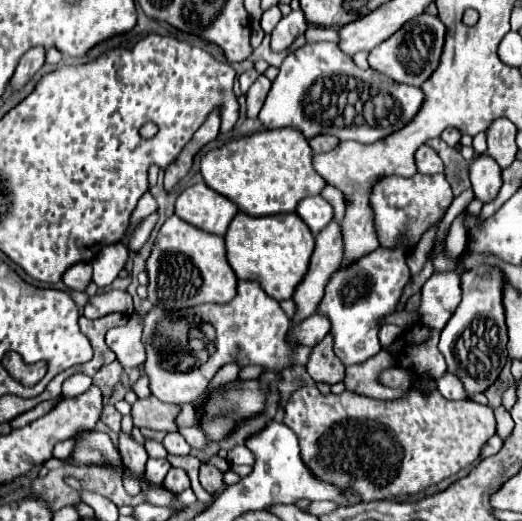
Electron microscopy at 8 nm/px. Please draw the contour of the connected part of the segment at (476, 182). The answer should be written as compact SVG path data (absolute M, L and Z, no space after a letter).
M488 154L474 156L474 160L470 164L470 182L472 182L474 194L480 202L488 204L498 196L500 186L502 186L500 172L502 172L502 168L496 166L496 162L492 162L492 158L488 158Z

